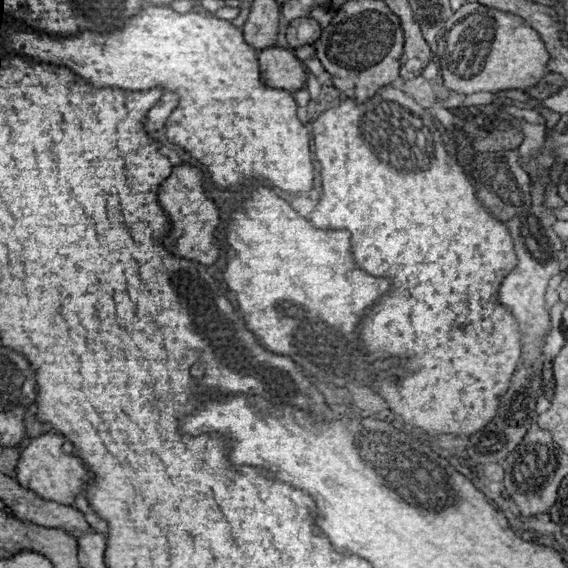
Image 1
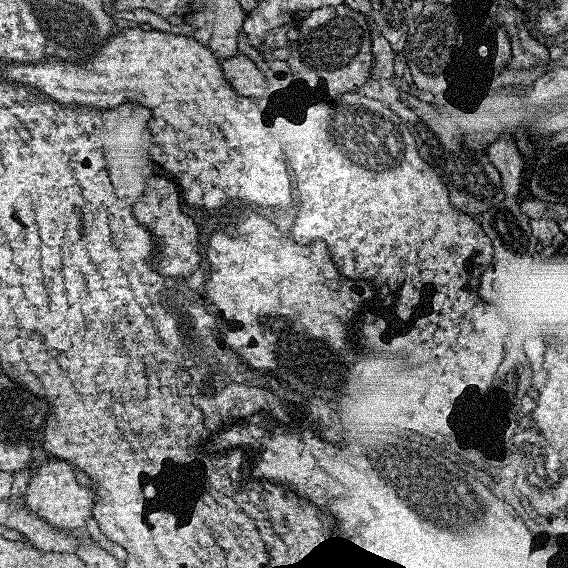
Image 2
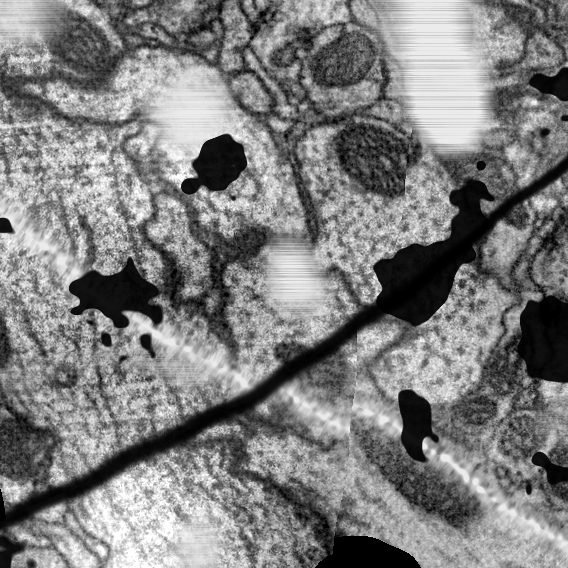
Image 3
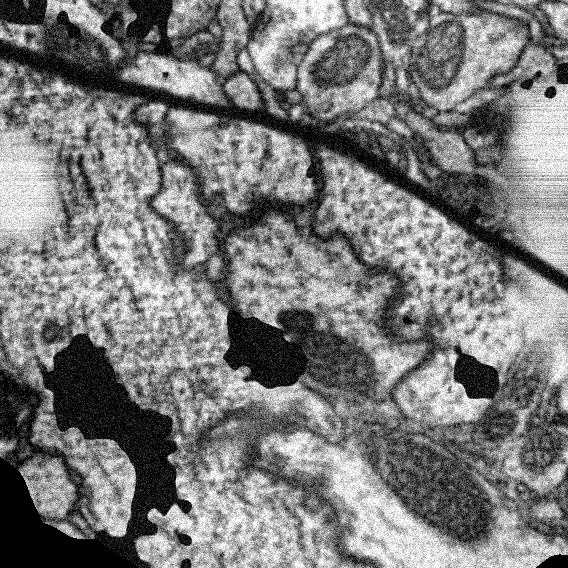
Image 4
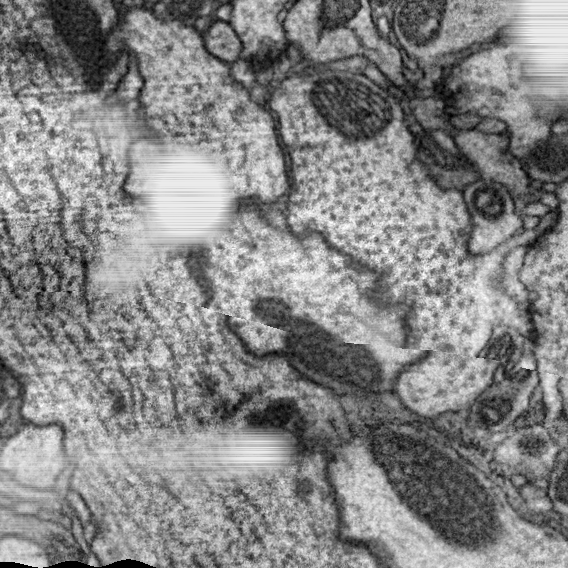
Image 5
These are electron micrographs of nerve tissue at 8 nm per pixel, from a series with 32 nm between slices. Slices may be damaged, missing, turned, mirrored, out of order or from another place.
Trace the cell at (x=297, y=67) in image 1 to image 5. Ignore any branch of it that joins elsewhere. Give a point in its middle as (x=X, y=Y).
(x=221, y=42)

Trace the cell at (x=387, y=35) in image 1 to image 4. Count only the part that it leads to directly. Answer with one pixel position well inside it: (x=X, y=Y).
(x=341, y=74)

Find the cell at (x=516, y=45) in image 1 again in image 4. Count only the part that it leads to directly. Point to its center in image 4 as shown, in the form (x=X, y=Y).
(x=455, y=59)

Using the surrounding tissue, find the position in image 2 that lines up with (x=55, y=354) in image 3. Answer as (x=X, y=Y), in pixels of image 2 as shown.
(x=28, y=318)

